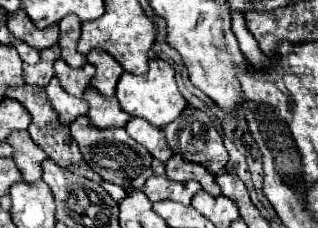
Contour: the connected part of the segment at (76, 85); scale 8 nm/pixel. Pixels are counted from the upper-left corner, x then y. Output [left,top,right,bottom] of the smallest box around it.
[54,58,94,98]

